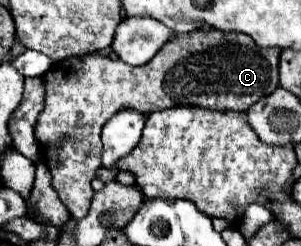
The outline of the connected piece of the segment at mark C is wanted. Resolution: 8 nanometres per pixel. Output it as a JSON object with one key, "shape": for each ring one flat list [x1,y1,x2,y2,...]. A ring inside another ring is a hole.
{"shape":[[195,29,191,33,177,33,159,49,159,53,149,63,141,67,131,67,121,59,111,61,111,57,103,57,99,53,53,63,51,69,45,73,45,109,37,119,35,137,43,145,43,161,49,165,53,187,63,205,75,219,83,219,87,215,95,193,91,181,97,179,97,171,103,167,99,155,103,149,101,129,115,111,137,109,143,113,153,113,179,105,193,105,209,111,247,111,253,103,279,87,279,55,281,49,257,47,257,43,243,33]]}

